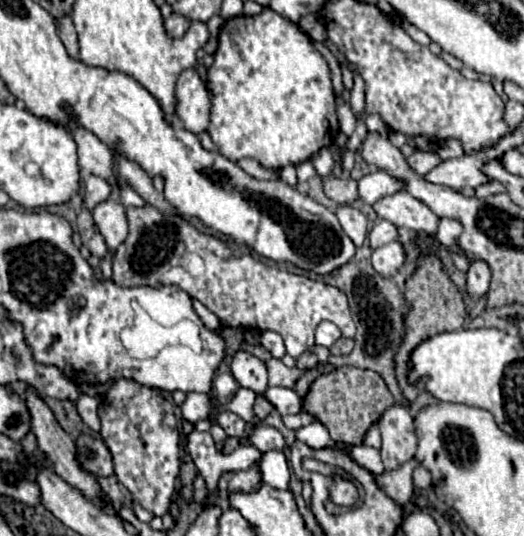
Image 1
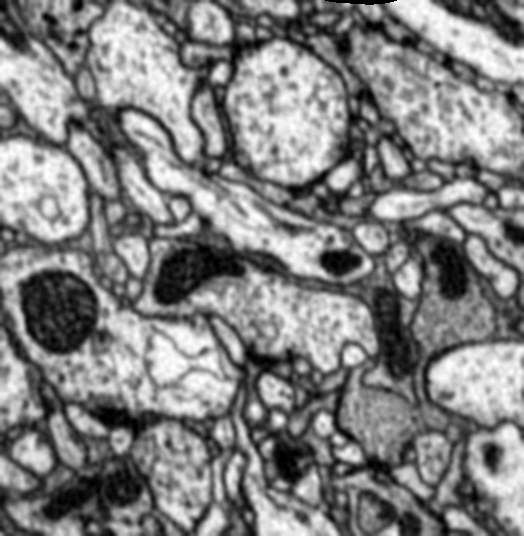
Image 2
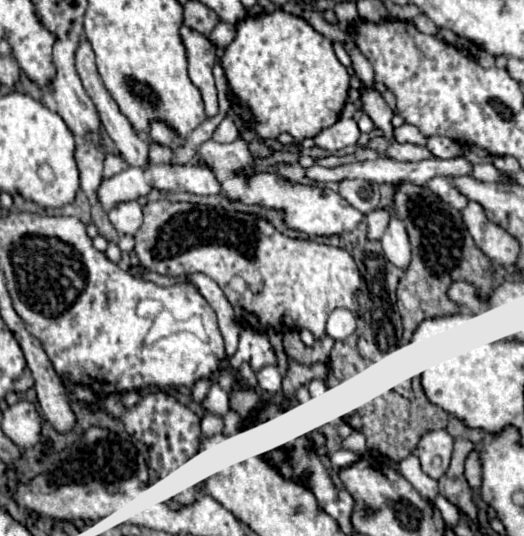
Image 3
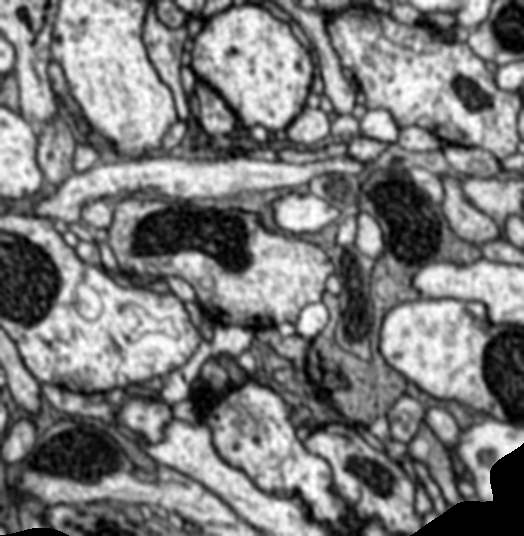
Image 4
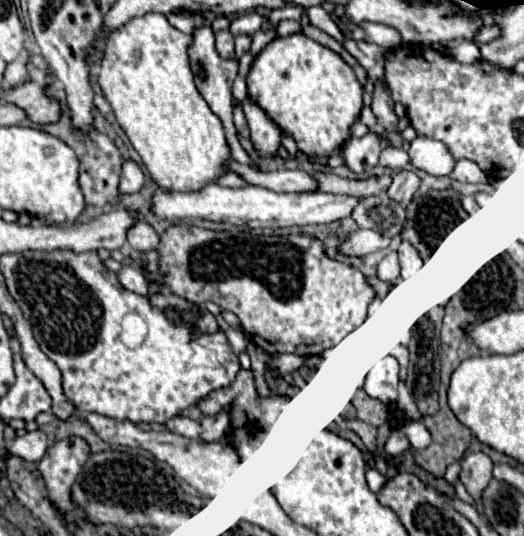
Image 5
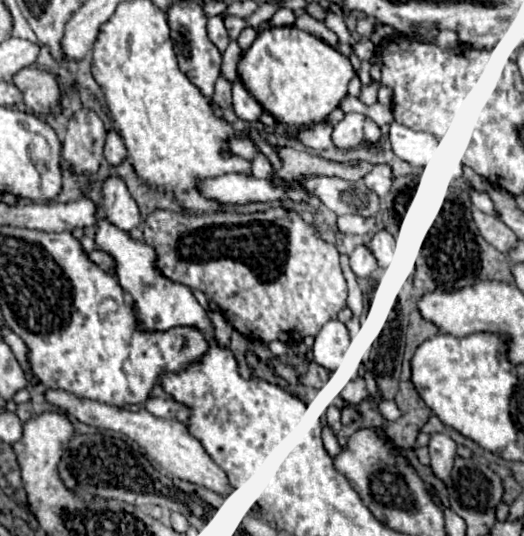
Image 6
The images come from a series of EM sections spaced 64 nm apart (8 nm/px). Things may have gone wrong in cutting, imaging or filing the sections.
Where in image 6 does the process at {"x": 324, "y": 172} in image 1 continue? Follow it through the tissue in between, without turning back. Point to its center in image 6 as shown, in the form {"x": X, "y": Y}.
{"x": 347, "y": 135}

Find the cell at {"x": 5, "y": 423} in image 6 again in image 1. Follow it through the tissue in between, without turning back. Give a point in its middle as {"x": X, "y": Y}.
{"x": 4, "y": 410}

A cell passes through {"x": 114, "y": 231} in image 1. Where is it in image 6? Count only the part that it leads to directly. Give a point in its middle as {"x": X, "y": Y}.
{"x": 120, "y": 208}

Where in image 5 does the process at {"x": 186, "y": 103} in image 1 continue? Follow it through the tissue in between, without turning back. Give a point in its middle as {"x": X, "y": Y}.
{"x": 214, "y": 77}

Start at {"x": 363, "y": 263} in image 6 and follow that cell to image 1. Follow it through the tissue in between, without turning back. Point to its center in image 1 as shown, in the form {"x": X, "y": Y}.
{"x": 385, "y": 232}

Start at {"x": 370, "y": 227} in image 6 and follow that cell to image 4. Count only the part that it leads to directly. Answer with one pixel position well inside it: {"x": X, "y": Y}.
{"x": 297, "y": 214}

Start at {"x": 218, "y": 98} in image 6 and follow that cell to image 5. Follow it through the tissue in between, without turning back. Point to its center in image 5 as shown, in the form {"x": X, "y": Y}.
{"x": 241, "y": 124}

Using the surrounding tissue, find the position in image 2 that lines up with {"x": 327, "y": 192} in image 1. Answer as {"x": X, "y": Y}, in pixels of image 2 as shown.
{"x": 347, "y": 213}

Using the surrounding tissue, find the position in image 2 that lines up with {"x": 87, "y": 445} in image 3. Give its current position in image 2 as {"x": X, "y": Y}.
{"x": 94, "y": 473}

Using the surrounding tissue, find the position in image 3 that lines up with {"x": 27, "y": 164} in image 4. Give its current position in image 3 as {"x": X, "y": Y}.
{"x": 59, "y": 164}

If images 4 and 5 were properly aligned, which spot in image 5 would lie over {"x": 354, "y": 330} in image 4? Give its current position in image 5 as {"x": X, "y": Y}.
{"x": 426, "y": 383}

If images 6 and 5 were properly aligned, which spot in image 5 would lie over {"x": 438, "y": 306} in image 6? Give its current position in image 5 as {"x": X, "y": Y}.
{"x": 470, "y": 328}

